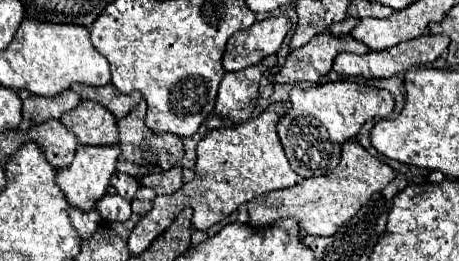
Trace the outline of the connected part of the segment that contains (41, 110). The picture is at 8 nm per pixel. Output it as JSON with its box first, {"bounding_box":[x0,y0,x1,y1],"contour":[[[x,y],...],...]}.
{"bounding_box":[19,90,81,130],"contour":[[[21,90],[19,96],[23,100],[23,120],[19,124],[21,130],[31,128],[33,124],[47,122],[49,118],[61,118],[63,112],[73,110],[81,102],[81,96],[73,90],[65,90],[53,98],[35,96],[29,94],[27,90]]]}

